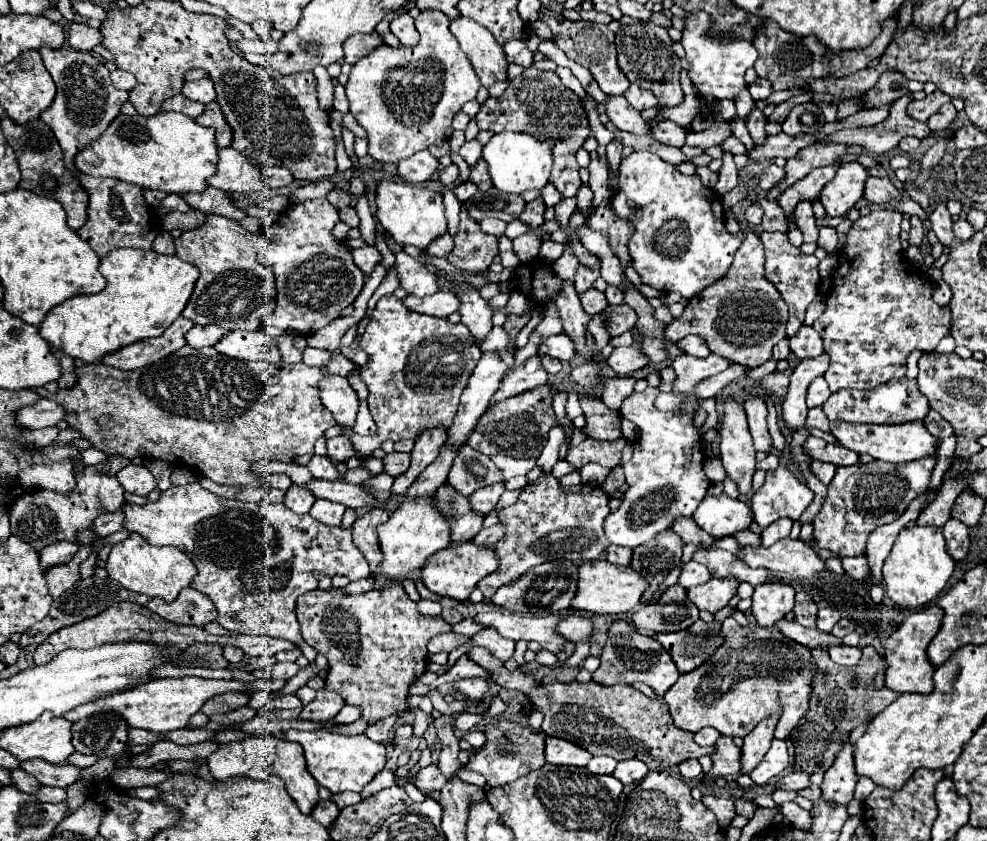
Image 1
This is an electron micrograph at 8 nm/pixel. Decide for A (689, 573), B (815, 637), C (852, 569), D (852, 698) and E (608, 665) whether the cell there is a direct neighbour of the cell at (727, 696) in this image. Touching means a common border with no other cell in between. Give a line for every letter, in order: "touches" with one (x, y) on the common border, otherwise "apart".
A: apart
B: touches (790, 639)
C: apart
D: touches (809, 694)
E: touches (671, 686)

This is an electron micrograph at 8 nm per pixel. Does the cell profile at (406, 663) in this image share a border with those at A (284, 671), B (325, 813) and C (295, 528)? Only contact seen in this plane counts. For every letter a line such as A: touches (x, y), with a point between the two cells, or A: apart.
A: apart
B: apart
C: touches (299, 624)

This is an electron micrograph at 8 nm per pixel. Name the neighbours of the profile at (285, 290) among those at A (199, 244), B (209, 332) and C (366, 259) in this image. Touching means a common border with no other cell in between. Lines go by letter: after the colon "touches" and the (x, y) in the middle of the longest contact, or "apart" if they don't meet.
A: touches (275, 286)
B: apart
C: touches (355, 263)

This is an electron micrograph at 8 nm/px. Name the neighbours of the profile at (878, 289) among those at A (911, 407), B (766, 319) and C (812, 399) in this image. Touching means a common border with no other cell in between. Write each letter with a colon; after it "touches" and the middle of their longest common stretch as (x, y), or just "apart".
A: touches (868, 389)
B: apart
C: touches (827, 385)

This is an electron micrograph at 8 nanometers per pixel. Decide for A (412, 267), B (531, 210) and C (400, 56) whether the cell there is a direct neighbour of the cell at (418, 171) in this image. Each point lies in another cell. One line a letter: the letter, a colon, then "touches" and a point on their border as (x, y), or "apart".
A: apart
B: apart
C: touches (410, 155)

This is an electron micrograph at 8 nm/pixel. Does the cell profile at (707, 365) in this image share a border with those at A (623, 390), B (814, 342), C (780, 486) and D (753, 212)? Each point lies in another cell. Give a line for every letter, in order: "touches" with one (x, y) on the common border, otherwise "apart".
A: apart
B: apart
C: apart
D: apart

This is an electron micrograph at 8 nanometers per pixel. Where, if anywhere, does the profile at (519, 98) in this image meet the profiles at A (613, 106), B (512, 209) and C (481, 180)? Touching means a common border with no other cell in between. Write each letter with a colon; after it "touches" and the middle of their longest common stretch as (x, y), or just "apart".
A: apart
B: apart
C: apart

